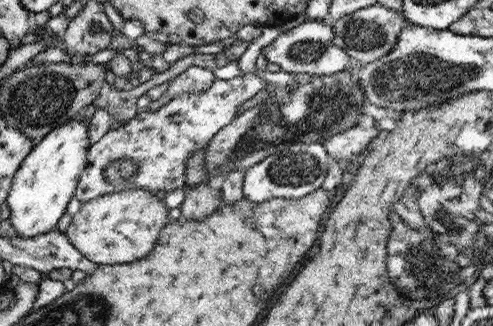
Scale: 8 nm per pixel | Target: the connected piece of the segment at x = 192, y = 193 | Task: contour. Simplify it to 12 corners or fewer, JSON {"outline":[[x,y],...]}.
{"outline":[[207,184],[188,189],[180,210],[202,220],[222,204]]}

